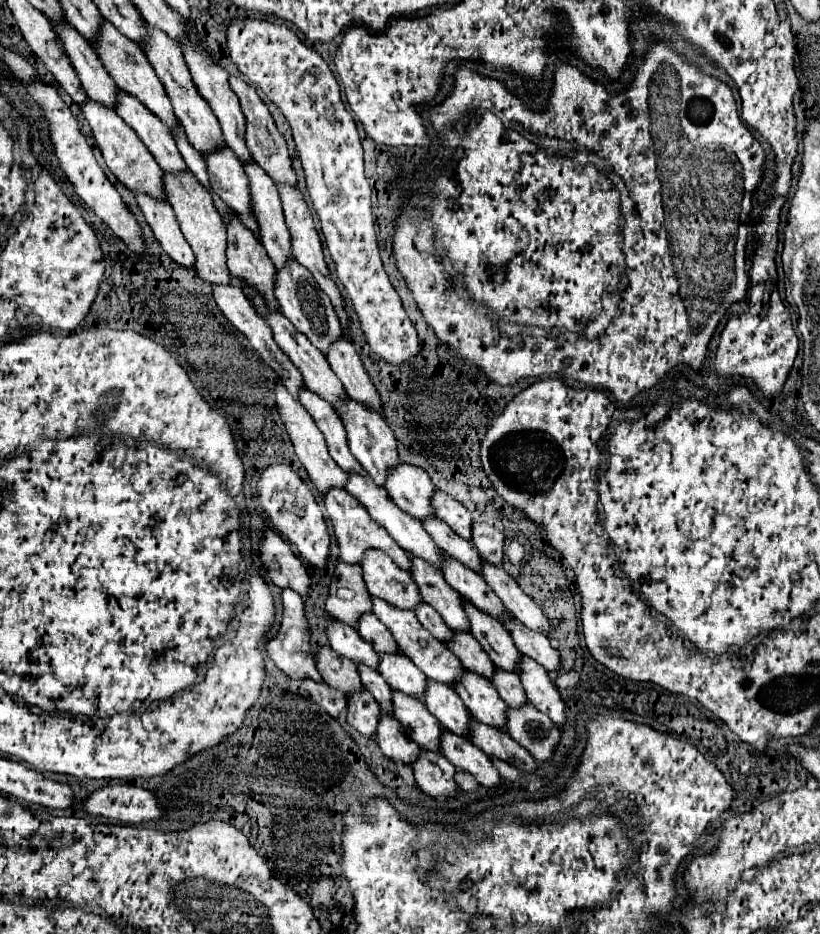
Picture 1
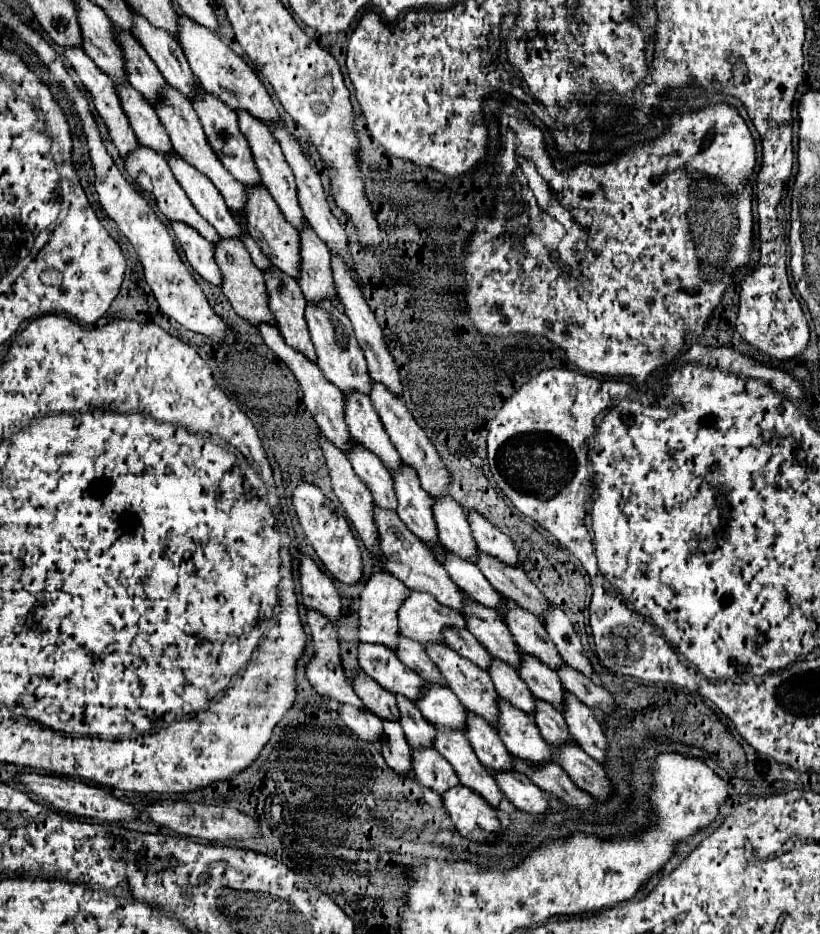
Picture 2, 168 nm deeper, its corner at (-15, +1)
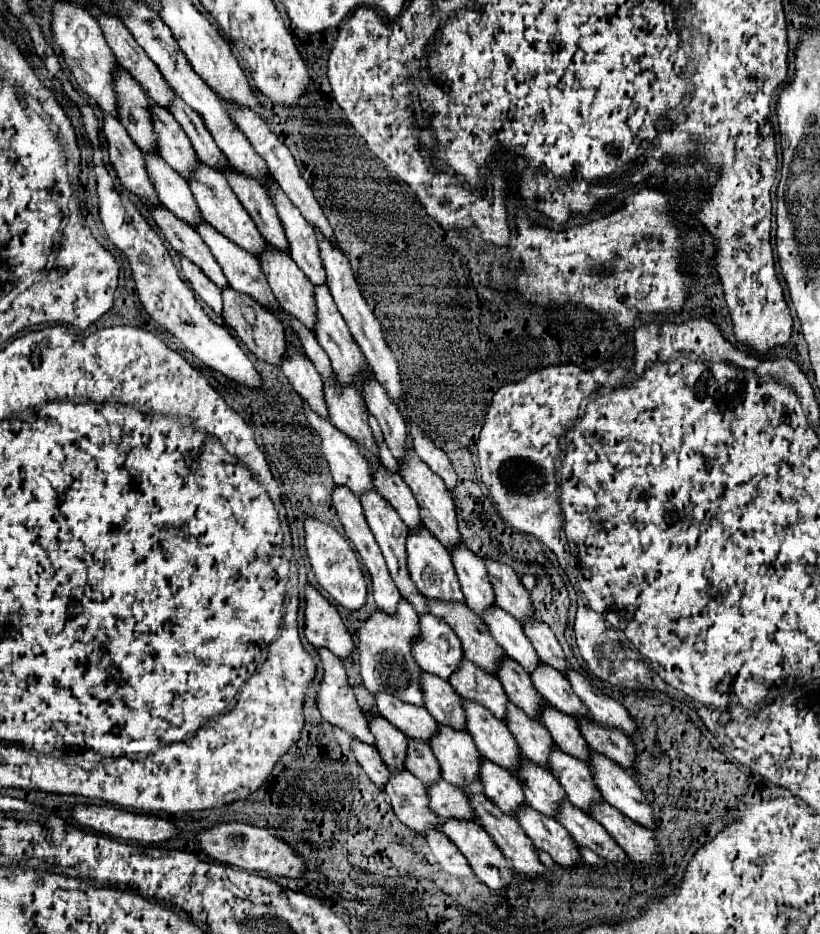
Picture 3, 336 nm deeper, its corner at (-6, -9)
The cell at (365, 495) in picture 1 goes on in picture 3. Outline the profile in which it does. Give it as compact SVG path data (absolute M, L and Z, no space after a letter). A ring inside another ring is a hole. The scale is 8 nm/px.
M489 606L487 610L483 610L481 618L483 618L485 626L489 628L489 634L495 638L495 642L503 650L507 650L507 654L511 654L511 658L515 658L527 672L535 670L539 658L535 654L535 648L523 634L519 620L515 620L511 614L507 614L499 606Z

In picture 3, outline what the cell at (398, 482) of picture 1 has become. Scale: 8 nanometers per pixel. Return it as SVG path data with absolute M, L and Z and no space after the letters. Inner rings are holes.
M457 542L447 550L449 550L449 556L453 558L453 566L461 582L461 590L467 606L475 610L475 614L481 614L487 606L495 602L493 600L495 594L487 578L485 562L477 554L473 554L463 542Z

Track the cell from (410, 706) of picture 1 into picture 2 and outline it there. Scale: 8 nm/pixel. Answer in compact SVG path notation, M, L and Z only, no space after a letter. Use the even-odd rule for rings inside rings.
M436 732L434 748L452 764L452 768L456 768L460 784L480 794L492 808L498 808L504 800L504 792L498 788L492 774L484 772L484 766L476 760L476 754L468 744L468 738L460 732Z

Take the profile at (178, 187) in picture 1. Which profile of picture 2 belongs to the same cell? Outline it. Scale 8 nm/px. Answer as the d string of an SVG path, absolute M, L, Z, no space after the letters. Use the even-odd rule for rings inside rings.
M222 240L214 250L216 250L214 252L216 264L220 266L220 270L224 274L222 292L228 298L228 302L232 304L232 308L236 310L236 314L254 326L260 326L260 324L276 326L276 318L272 318L272 312L268 308L268 292L266 292L264 276L250 260L250 254L244 248L244 244L240 240Z

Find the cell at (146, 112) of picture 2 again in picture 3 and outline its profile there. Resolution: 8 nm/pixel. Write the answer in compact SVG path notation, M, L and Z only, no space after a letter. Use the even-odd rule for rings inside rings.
M143 152L143 160L163 206L171 208L171 212L183 218L187 224L197 226L197 222L201 222L201 216L185 178L179 172L171 170L171 166L167 166L167 162L163 162L163 156L157 152Z

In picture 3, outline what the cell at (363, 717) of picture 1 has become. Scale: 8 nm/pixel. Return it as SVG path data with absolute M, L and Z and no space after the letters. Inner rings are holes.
M409 770L391 772L385 784L385 792L397 818L415 832L425 834L427 828L437 826L437 816L431 814L427 806L425 784L419 782L419 778L413 776Z

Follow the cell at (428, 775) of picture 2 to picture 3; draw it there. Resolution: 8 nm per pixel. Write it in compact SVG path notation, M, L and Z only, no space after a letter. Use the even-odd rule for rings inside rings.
M443 778L427 786L427 796L429 796L429 808L437 814L439 822L445 822L447 818L463 818L463 820L475 818L465 792L445 782Z

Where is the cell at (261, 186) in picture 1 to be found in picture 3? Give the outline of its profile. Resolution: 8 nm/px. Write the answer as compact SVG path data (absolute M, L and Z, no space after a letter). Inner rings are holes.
M319 284L319 286L313 286L315 292L315 336L317 336L317 342L323 346L323 350L327 352L327 356L331 358L331 364L333 364L333 370L339 374L339 380L341 382L355 382L359 388L361 388L361 376L359 372L363 368L367 368L367 362L359 350L359 346L355 344L355 340L351 338L351 332L347 330L347 324L343 322L343 316L339 314L337 306L335 306L335 300L331 298L331 292L327 290L325 284Z

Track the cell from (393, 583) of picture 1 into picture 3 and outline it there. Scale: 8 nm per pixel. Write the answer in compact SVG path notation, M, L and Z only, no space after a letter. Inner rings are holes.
M433 614L419 616L419 634L411 640L411 656L421 670L449 678L459 658L463 658L463 648L457 634Z

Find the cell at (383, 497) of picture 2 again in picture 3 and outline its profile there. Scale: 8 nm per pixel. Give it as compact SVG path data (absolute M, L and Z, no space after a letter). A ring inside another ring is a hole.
M369 490L369 492L361 494L361 504L363 504L363 510L365 510L365 518L367 518L367 522L369 522L369 528L371 528L371 532L375 534L375 540L377 540L377 544L379 544L379 548L381 548L381 552L383 552L385 560L387 560L387 568L389 568L391 578L395 580L395 584L397 584L399 592L401 592L403 596L407 596L407 600L415 606L417 614L427 612L425 598L419 594L417 586L415 586L415 584L411 582L411 578L409 578L409 570L407 570L407 556L405 556L407 526L403 524L401 516L395 512L395 508L391 508L391 504L389 504L387 500L385 500L383 496L379 496L375 490Z

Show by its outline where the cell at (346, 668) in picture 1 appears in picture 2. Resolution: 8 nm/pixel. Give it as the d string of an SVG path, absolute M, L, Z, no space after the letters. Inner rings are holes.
M358 672L352 684L354 684L356 694L364 702L364 706L368 710L376 712L376 716L380 716L380 720L398 720L400 718L400 710L396 706L396 696L392 692L386 692L384 688L380 688L376 684L376 680L364 676L364 672Z

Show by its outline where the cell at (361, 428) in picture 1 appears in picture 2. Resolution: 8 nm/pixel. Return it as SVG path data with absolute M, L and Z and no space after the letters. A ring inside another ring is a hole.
M402 464L390 474L398 496L396 512L400 520L420 542L424 542L424 546L440 544L436 536L436 520L432 520L432 498L420 488L416 472L408 464Z

